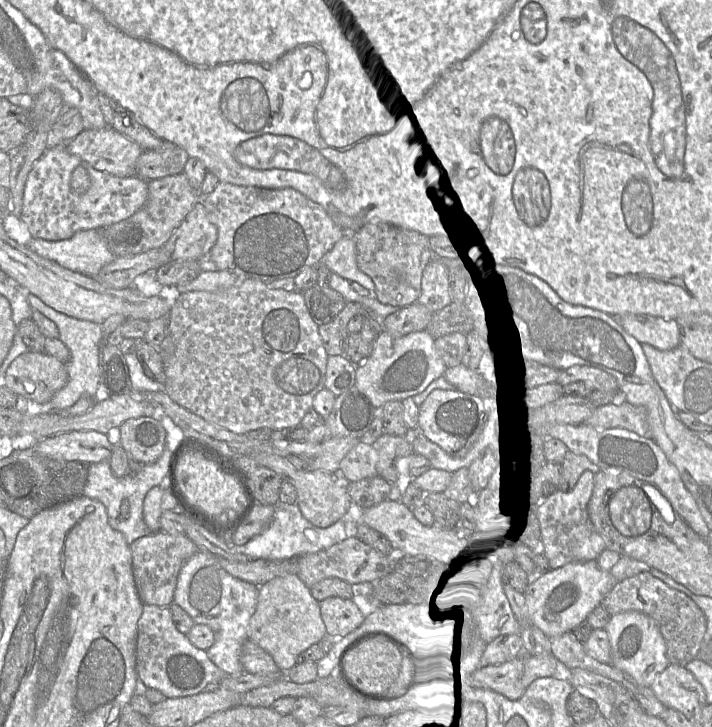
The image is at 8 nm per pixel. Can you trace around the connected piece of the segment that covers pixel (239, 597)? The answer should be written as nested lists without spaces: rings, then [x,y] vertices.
[[[199,550],[196,552],[194,555],[192,555],[181,567],[178,577],[177,577],[177,583],[175,587],[175,592],[174,592],[174,598],[173,598],[173,603],[179,605],[183,610],[185,610],[188,615],[192,618],[194,624],[204,624],[207,625],[214,633],[214,643],[211,647],[209,647],[206,650],[206,654],[208,658],[222,671],[224,671],[228,675],[241,675],[244,673],[243,667],[240,662],[240,653],[243,644],[245,643],[246,640],[249,639],[249,625],[250,625],[250,619],[252,615],[254,614],[258,602],[258,591],[259,587],[242,581],[240,579],[237,579],[233,576],[231,576],[229,573],[227,573],[219,564],[218,558],[223,558],[223,557],[216,557],[212,553],[208,552],[207,550]]]

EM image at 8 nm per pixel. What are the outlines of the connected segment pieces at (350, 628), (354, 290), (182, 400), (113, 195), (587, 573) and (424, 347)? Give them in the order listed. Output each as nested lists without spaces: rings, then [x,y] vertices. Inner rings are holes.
[[[330,597],[319,602],[319,605],[327,635],[336,639],[356,630],[366,618],[352,599]]]
[[[331,272],[328,285],[339,292],[346,302],[360,303],[367,311],[366,315],[373,315],[381,321],[399,309],[396,306],[382,304],[368,289],[358,282],[350,282],[336,273]]]
[[[257,279],[239,280],[236,285],[221,292],[191,291],[183,293],[174,302],[168,314],[168,334],[175,345],[175,351],[170,358],[164,360],[165,392],[179,406],[236,434],[245,435],[247,432],[259,428],[269,428],[274,431],[298,427],[304,415],[312,408],[315,395],[325,388],[328,354],[323,346],[318,327],[319,325],[313,321],[308,311],[302,292],[272,289]]]
[[[66,144],[47,149],[28,174],[20,218],[27,225],[32,238],[60,241],[82,230],[106,229],[131,217],[147,201],[148,181],[135,175],[119,177],[99,171],[70,154]],[[79,165],[86,168],[92,181],[84,194],[75,193],[70,186],[72,172]]]
[[[597,560],[571,562],[558,569],[549,570],[527,586],[522,614],[545,636],[554,638],[572,631],[585,621],[617,583],[610,572],[598,567]]]
[[[382,330],[374,341],[371,355],[356,365],[355,386],[377,410],[386,402],[402,401],[420,394],[432,381],[443,376],[447,368],[436,351],[434,341],[426,330],[400,337]]]

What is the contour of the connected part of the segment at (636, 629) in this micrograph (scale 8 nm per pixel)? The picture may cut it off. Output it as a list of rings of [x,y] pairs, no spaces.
[[[627,611],[615,614],[604,629],[610,641],[611,664],[629,675],[638,685],[651,687],[656,676],[670,665],[661,632],[654,620],[644,613]]]

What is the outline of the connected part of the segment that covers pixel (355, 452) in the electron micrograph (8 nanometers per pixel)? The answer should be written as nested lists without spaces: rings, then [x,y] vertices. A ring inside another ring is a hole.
[[[360,441],[342,459],[339,473],[348,482],[377,476],[377,452],[368,441]]]

